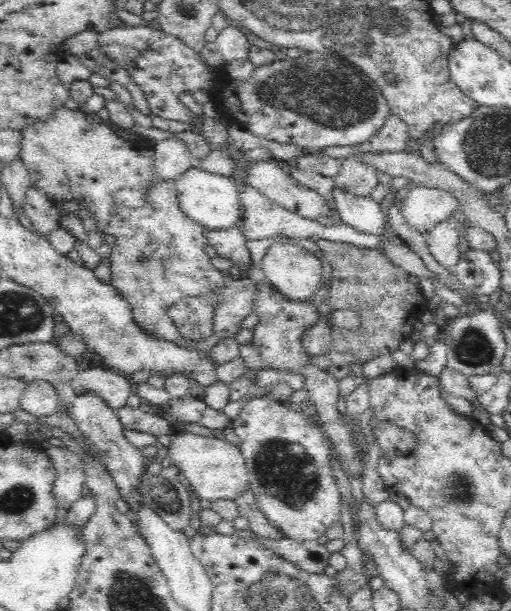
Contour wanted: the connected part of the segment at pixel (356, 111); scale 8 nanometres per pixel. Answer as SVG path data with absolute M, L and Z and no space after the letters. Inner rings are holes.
M146 25L125 26L100 33L97 48L128 71L147 98L151 112L160 118L192 124L195 114L180 102L180 94L204 91L218 107L219 117L229 125L238 124L242 130L248 130L260 138L294 144L313 155L321 154L328 147L352 146L372 140L372 136L384 126L391 114L380 87L360 67L328 53L306 51L301 57L276 58L271 63L256 67L245 82L236 82L224 67L209 66L201 53L196 53L196 49L186 45L180 38L168 35L161 29L152 30Z

